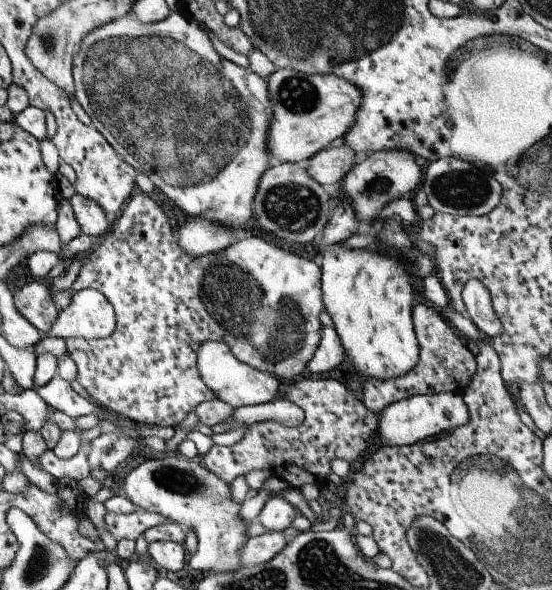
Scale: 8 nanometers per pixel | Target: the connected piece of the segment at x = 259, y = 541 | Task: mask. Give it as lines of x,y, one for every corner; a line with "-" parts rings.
280,531
250,537
240,549
240,562
244,567
268,562
286,545
287,542

